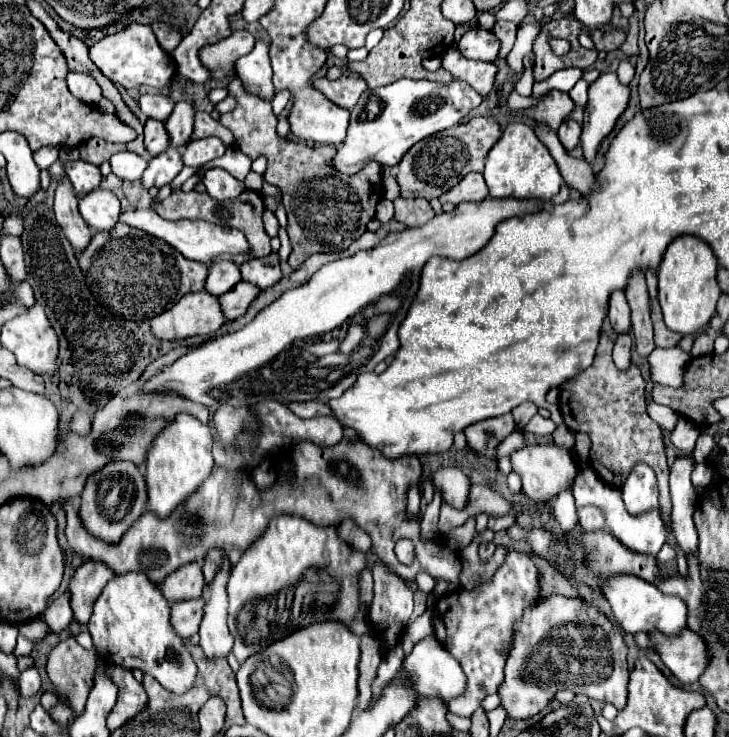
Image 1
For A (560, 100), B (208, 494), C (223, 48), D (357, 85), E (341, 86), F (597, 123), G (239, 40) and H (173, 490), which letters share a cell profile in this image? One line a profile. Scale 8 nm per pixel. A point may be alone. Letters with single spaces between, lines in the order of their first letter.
A
B
C G
D E
F
H

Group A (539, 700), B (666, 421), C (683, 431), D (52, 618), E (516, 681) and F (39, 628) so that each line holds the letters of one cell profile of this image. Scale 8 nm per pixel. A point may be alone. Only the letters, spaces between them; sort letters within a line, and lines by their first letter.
A E
B
C
D
F

